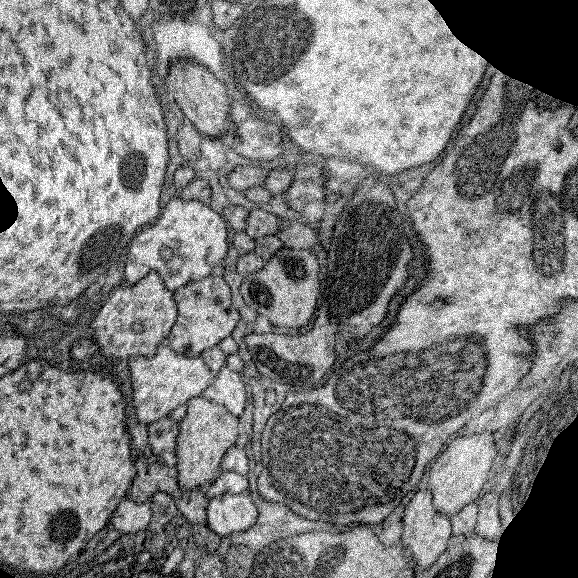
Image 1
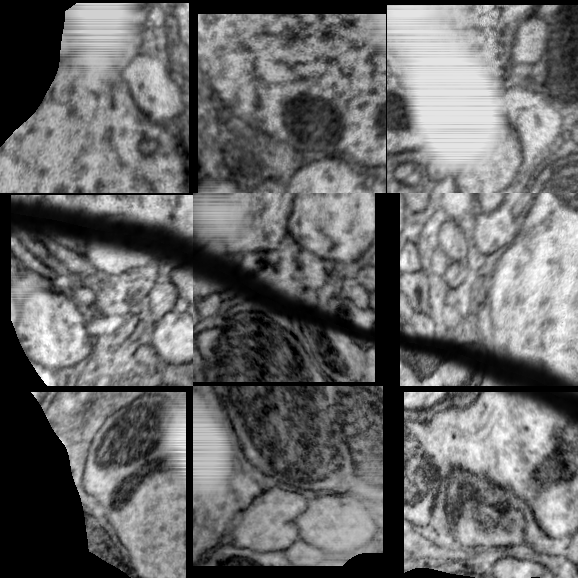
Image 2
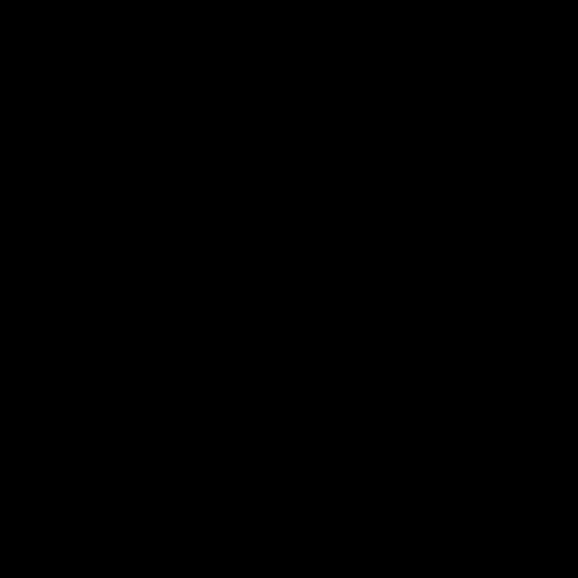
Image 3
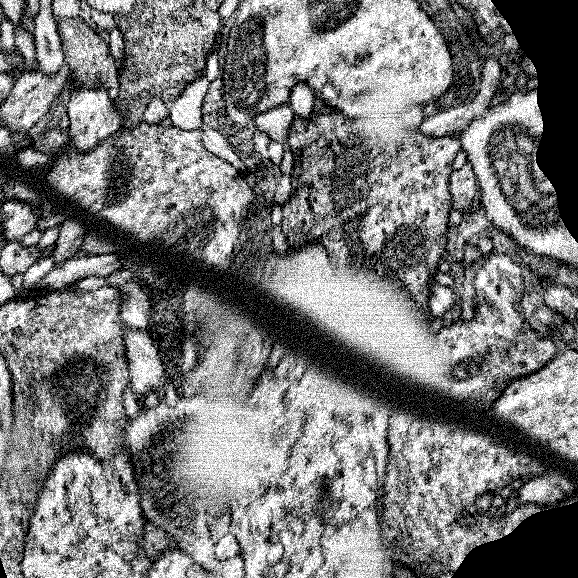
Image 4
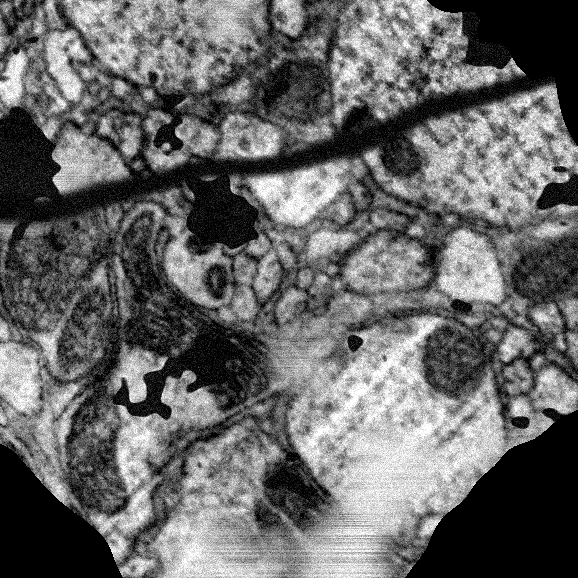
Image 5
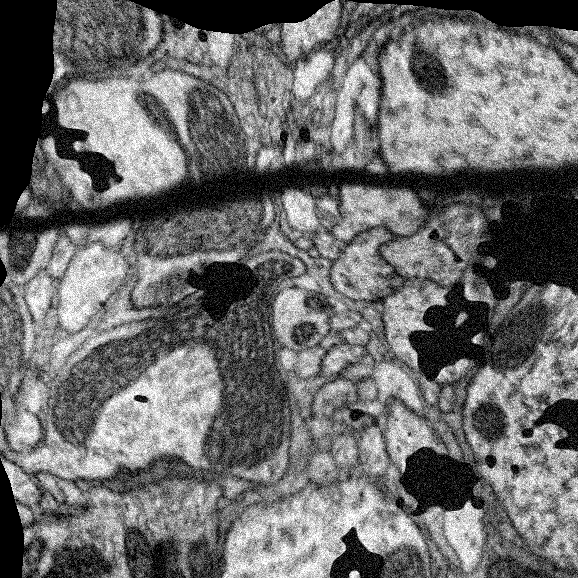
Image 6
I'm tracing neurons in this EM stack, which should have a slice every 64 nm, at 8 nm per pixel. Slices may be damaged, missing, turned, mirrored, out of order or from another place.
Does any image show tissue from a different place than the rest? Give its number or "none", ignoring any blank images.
4

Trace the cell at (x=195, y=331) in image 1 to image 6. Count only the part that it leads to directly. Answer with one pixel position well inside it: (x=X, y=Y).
(x=363, y=278)

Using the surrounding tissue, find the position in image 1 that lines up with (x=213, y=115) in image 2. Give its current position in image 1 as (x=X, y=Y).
(x=39, y=323)

